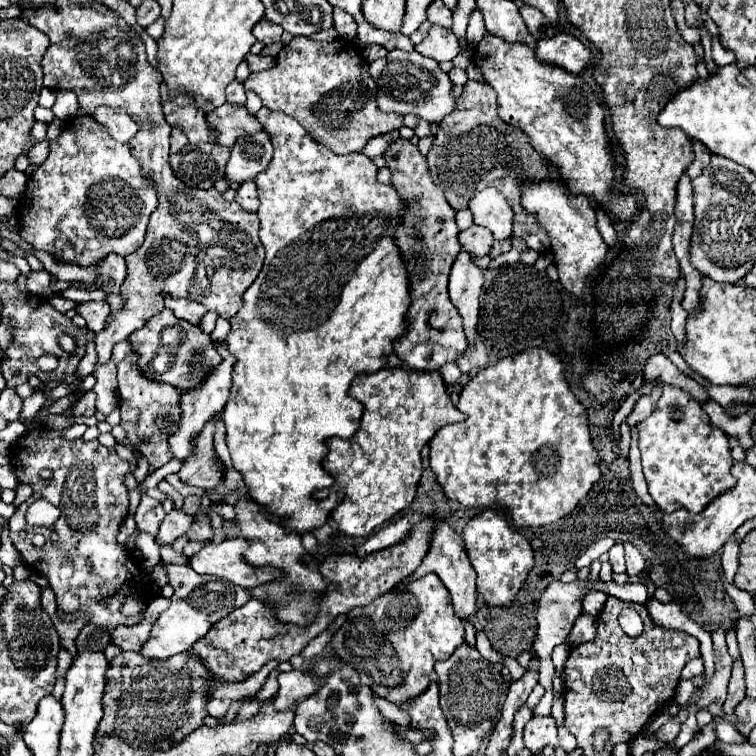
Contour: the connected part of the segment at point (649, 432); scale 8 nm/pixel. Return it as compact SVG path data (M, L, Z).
M668 384L658 400L658 408L638 424L644 476L650 496L662 512L686 508L696 514L704 510L716 494L736 484L736 478L730 474L734 458L726 434L702 418L702 406L688 392Z

